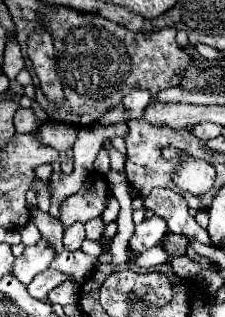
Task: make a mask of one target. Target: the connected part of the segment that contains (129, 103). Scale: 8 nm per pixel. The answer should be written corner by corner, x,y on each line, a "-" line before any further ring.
139,90
139,92
129,92
125,98
123,98
123,106
131,112
129,116
131,118
139,118
145,110
145,106
149,104
151,100
151,92
149,90

